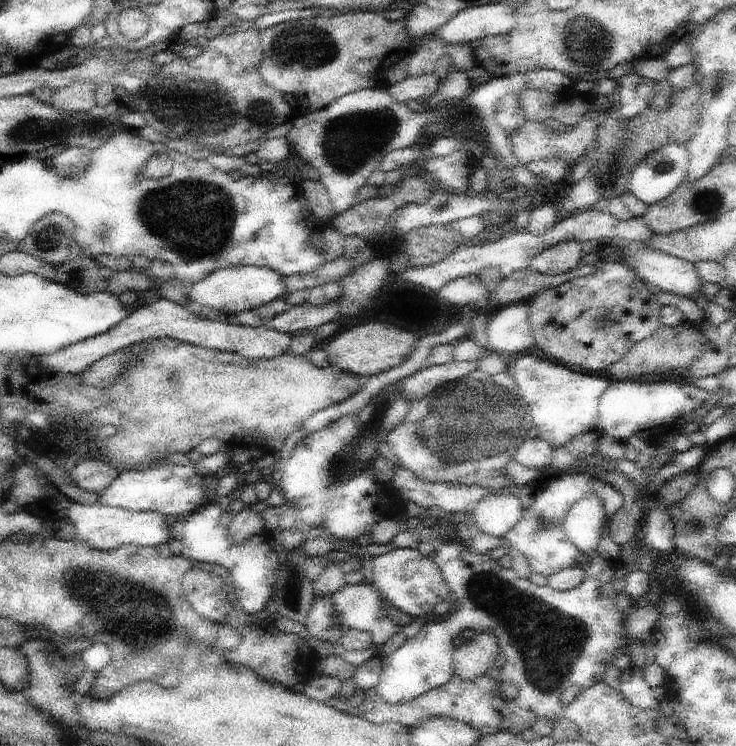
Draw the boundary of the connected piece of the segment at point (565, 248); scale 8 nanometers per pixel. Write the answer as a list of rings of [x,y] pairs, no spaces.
[[[562,241],[532,259],[530,266],[545,275],[564,274],[581,265],[583,255],[578,241]]]

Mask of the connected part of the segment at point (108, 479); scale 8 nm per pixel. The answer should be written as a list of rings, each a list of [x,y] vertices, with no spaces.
[[[83,458],[71,468],[70,474],[73,483],[80,488],[100,494],[114,482],[115,478],[118,478],[119,472],[106,462]]]

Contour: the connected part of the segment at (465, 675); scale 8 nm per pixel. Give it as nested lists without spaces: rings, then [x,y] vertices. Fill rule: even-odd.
[[[477,632],[471,641],[455,647],[455,674],[467,681],[474,680],[485,675],[500,654],[497,638],[492,633]]]

